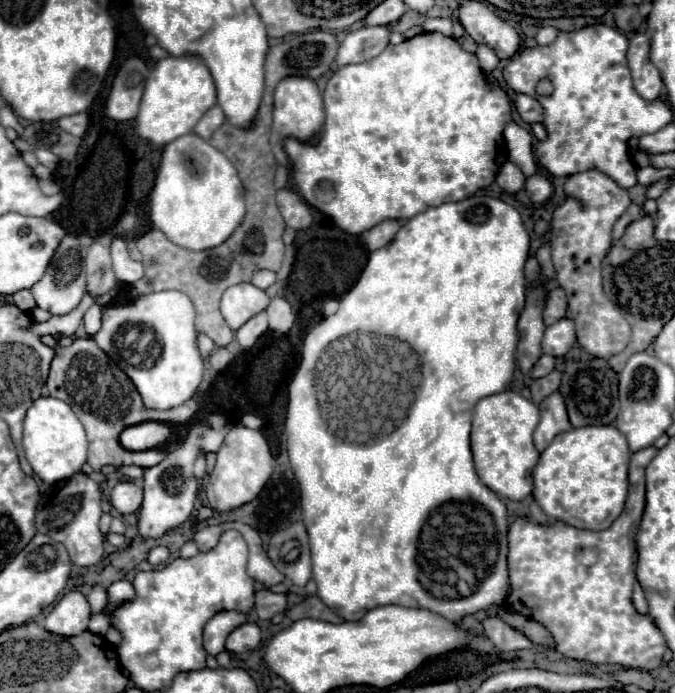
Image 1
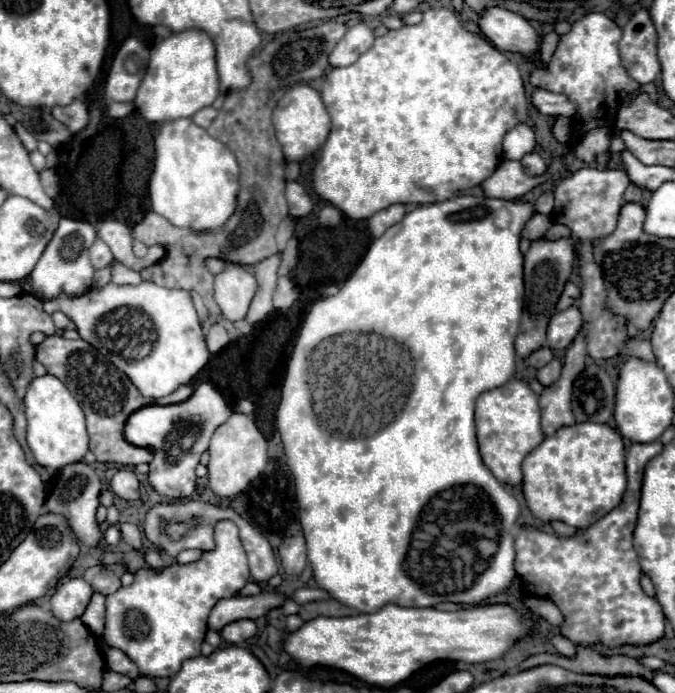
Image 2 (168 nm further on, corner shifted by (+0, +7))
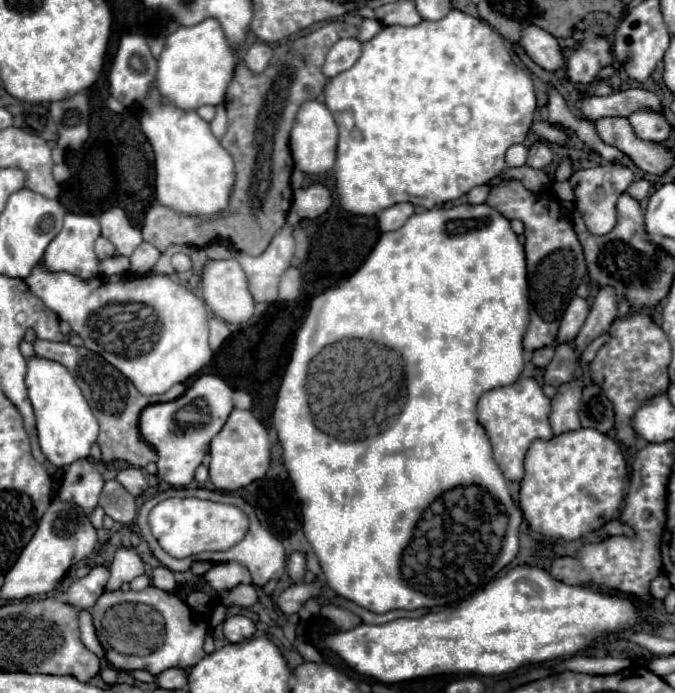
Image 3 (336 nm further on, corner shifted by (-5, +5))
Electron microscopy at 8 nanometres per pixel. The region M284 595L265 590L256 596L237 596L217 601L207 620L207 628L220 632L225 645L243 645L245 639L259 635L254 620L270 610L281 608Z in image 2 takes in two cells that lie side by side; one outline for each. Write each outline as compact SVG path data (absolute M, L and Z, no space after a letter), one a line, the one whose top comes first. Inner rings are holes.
M265 590L256 596L237 596L223 598L217 601L207 620L207 628L220 632L225 625L241 619L256 620L275 608L281 608L284 595L271 590Z
M241 619L240 621L233 621L225 628L221 629L220 636L223 638L225 645L243 645L245 639L259 635L256 622L252 619Z

